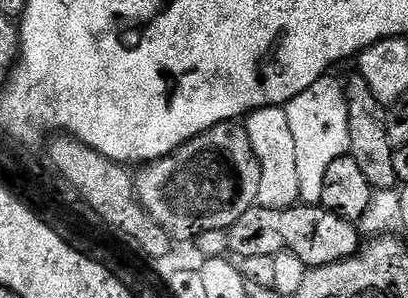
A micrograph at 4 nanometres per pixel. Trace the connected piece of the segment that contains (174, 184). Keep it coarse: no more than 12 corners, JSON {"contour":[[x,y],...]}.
{"contour":[[220,122],[135,175],[169,239],[227,231],[260,163]]}

